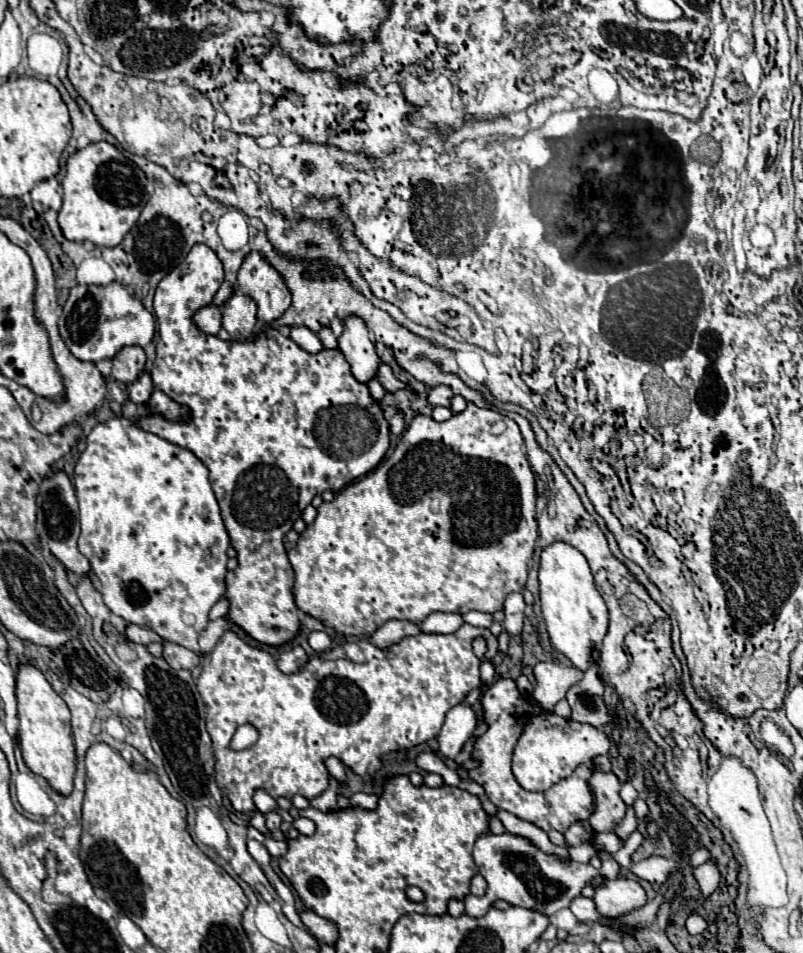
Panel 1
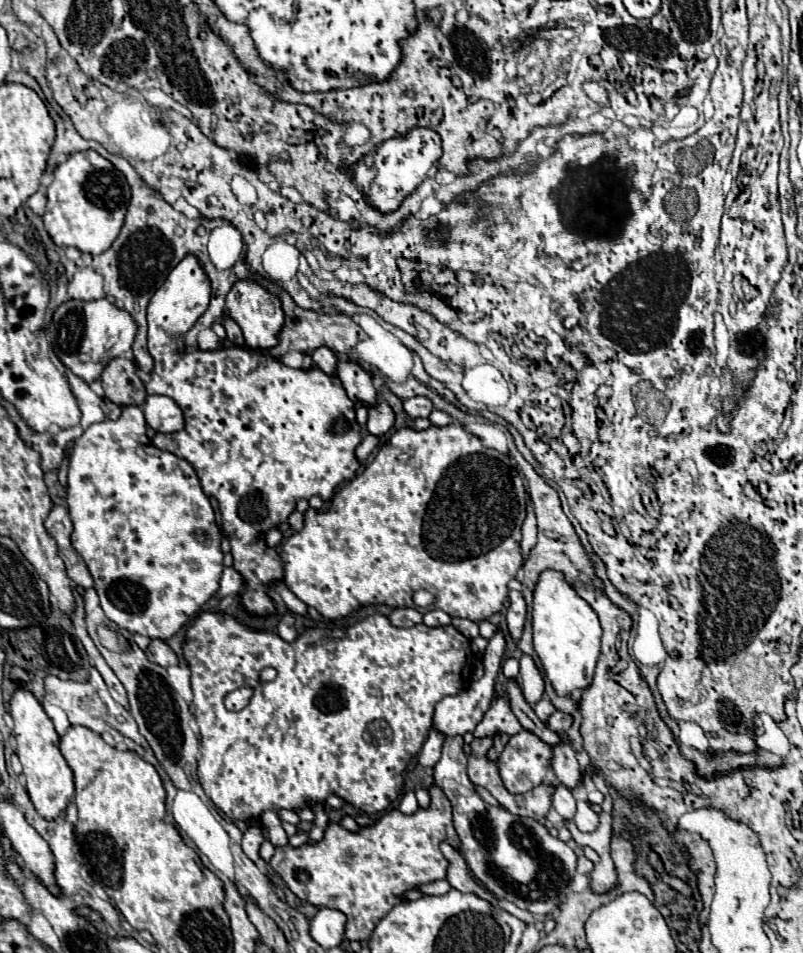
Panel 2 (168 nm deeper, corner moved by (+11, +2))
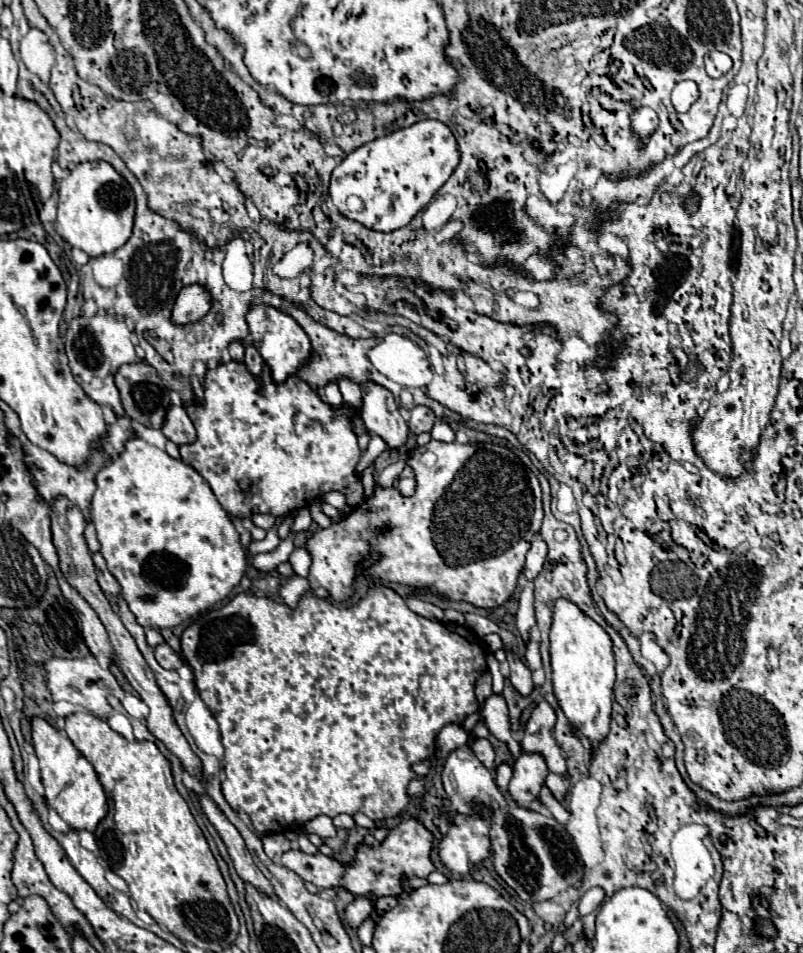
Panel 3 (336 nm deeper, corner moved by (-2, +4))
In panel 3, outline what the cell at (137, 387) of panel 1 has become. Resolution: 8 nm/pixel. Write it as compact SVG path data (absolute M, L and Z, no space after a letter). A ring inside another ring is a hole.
M140 437L130 439L124 445L124 453L106 463L106 467L96 475L90 517L108 571L122 585L122 597L142 627L176 627L196 613L206 611L226 598L250 565L246 549L240 543L240 533L214 497L210 485L190 465L172 459L166 451L148 445Z

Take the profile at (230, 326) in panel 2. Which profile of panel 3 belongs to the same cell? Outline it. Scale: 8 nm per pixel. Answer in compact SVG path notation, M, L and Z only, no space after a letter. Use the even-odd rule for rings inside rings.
M246 343L244 365L248 367L248 371L250 371L256 379L260 379L260 375L262 375L262 359L260 359L260 353L256 351L256 347L252 347L252 343Z

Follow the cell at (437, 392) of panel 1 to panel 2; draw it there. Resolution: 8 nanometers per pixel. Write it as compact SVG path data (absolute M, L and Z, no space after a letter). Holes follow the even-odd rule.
M423 395L411 397L411 399L407 399L403 403L403 409L413 419L417 419L417 417L429 417L429 413L433 411L433 401L427 399L427 397L423 397Z

